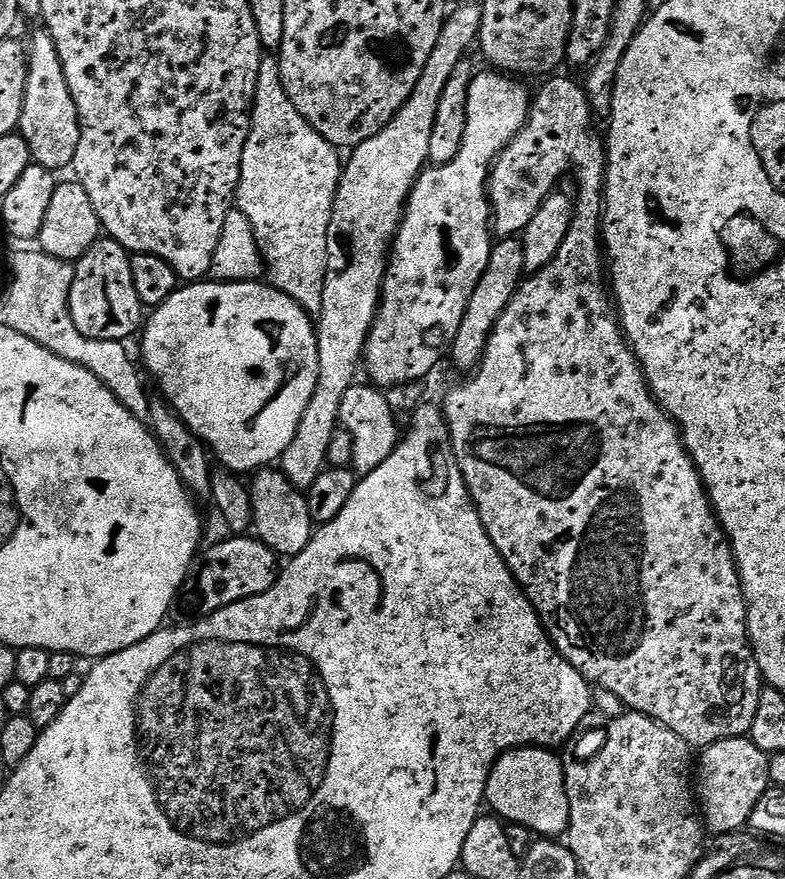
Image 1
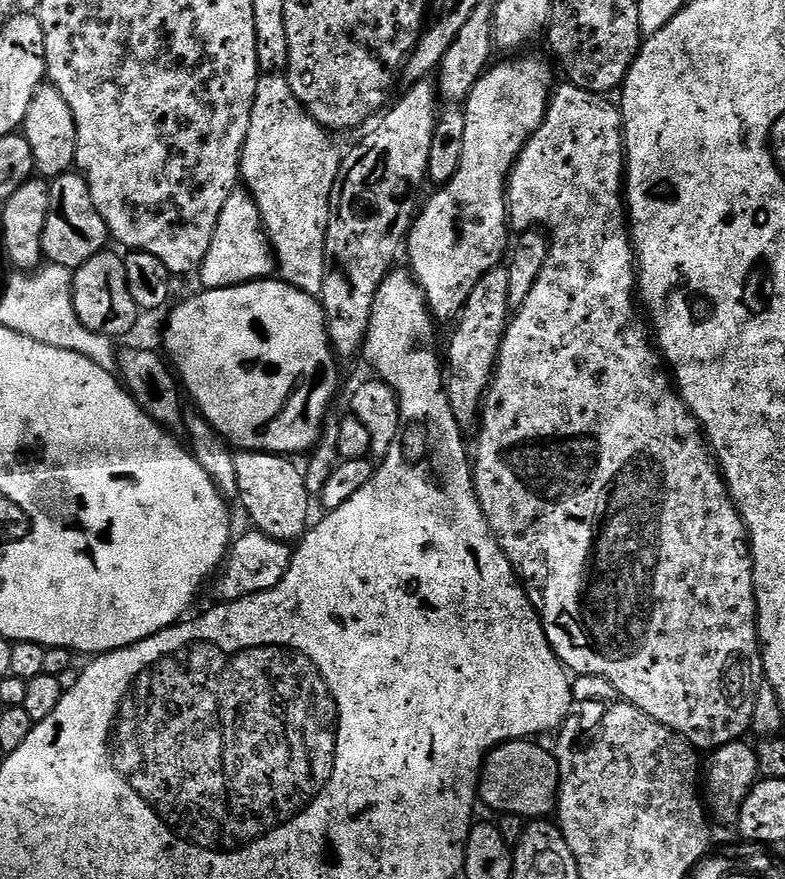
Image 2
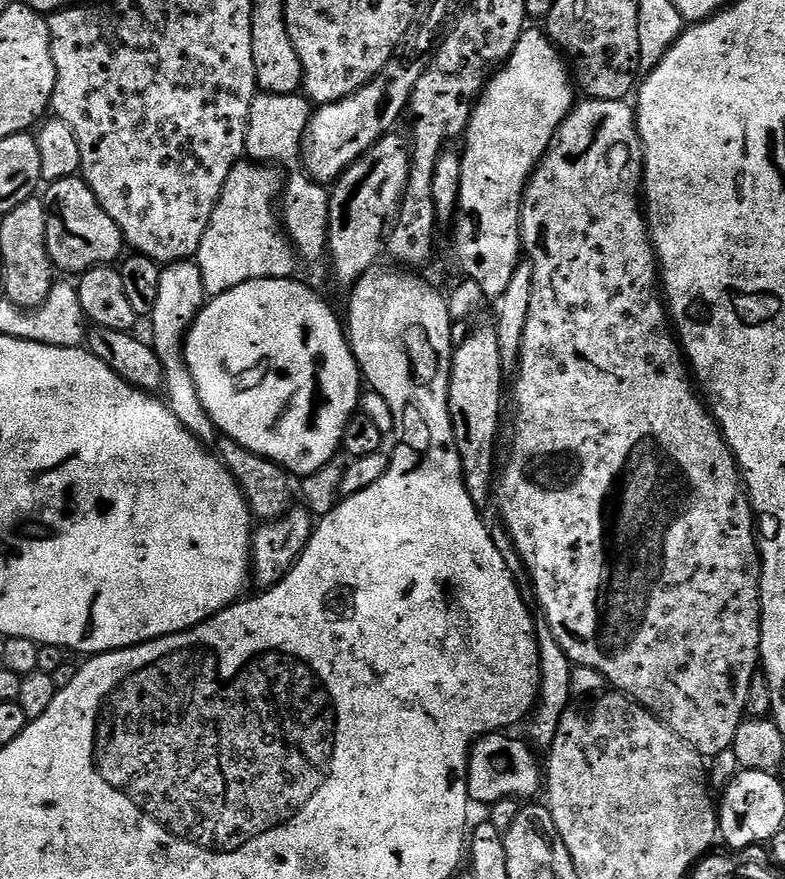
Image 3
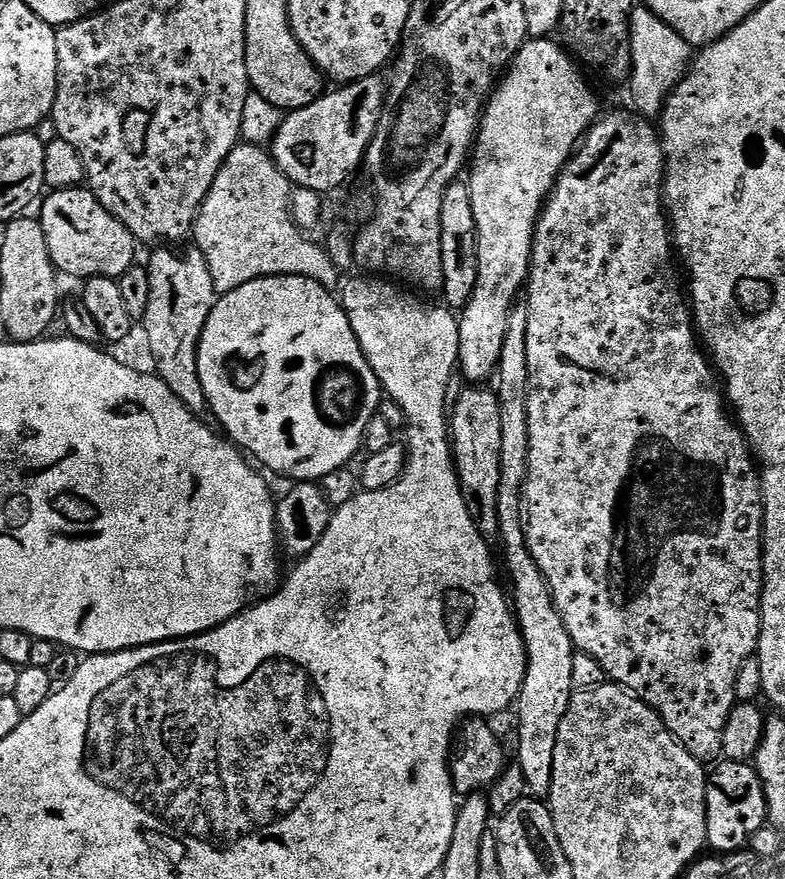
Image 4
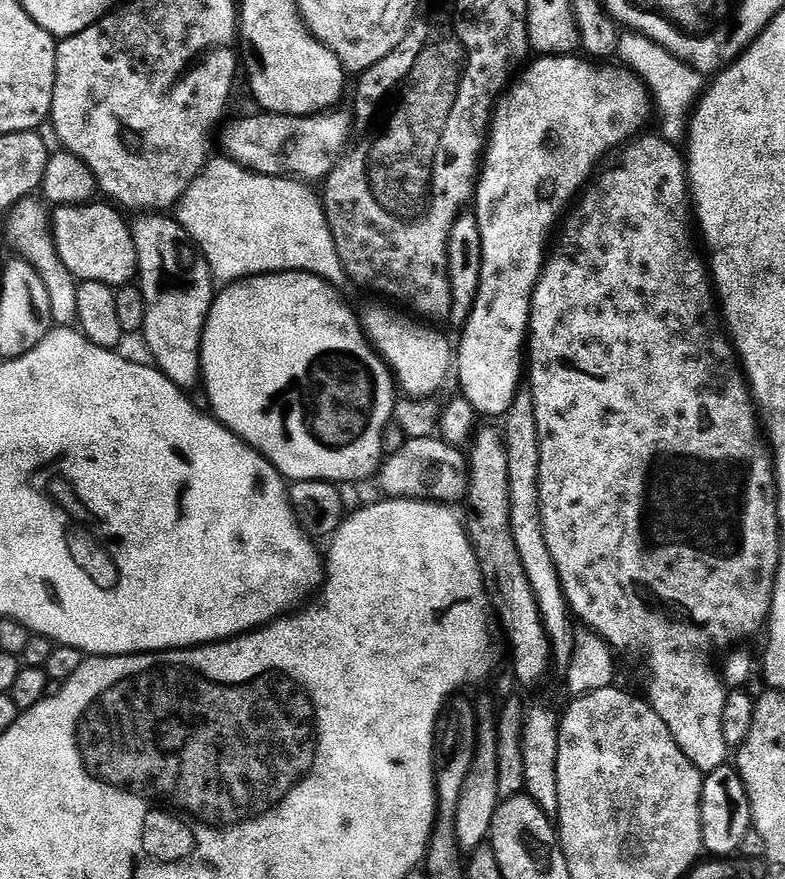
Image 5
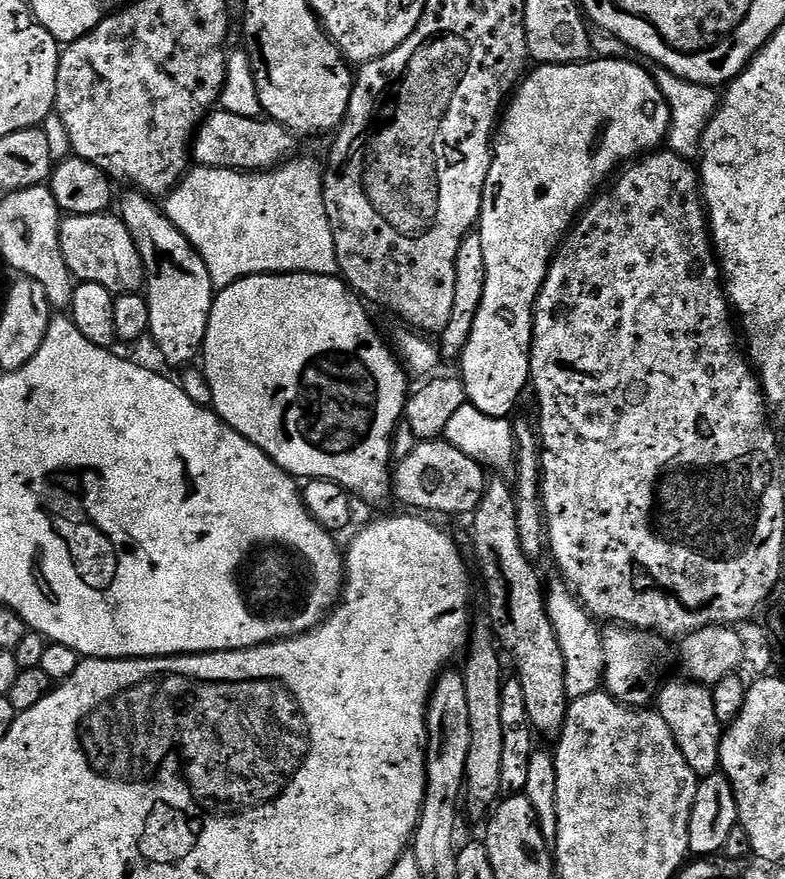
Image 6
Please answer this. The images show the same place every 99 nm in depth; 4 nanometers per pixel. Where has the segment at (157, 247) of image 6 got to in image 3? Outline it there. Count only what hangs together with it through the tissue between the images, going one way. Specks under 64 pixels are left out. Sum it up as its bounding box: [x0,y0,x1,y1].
[150,262,218,446]

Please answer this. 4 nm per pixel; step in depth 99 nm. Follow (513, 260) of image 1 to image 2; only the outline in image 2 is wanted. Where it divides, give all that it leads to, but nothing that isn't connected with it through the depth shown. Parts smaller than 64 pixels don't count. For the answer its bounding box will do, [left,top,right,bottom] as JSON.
[446,266,514,434]

